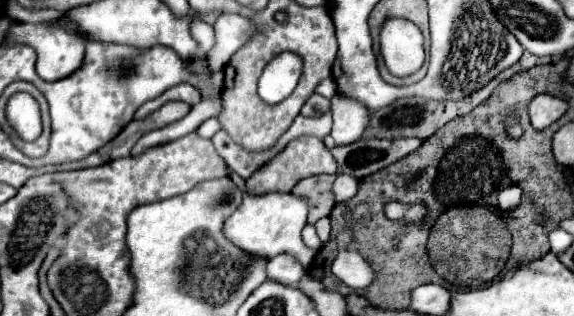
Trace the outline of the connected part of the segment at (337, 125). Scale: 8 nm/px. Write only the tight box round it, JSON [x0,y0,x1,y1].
[332,94,370,146]

